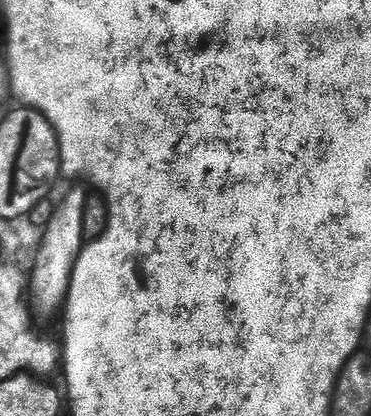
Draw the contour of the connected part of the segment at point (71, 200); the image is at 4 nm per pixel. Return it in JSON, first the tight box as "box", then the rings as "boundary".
{"box":[31,190,86,314],"boundary":[[[73,190],[64,199],[58,201],[55,208],[55,216],[51,216],[51,224],[47,224],[45,230],[40,231],[40,246],[31,262],[33,267],[33,298],[31,294],[31,306],[34,311],[41,314],[49,314],[53,309],[64,307],[65,298],[69,294],[69,285],[77,258],[81,255],[81,247],[86,241],[85,235],[85,194],[81,190]]]}

